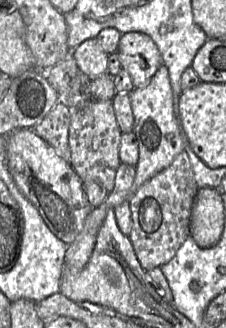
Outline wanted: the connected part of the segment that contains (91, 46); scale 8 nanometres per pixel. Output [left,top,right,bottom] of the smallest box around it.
[71,37,108,80]

